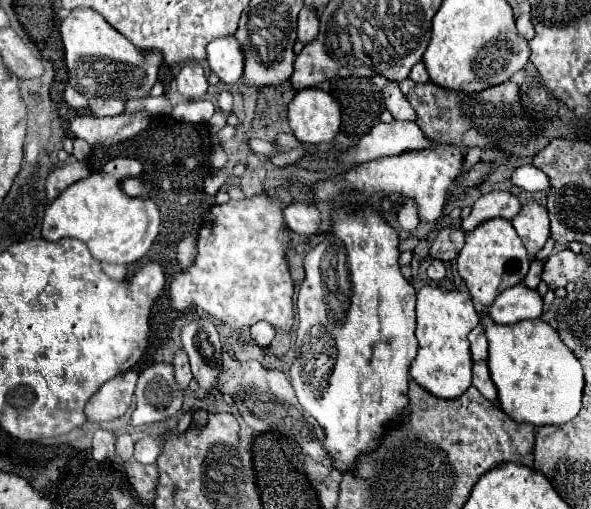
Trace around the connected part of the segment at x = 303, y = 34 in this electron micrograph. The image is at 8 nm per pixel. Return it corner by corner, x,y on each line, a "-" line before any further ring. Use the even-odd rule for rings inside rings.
303,6
303,10
299,12
299,24
297,24
297,34
299,40
303,44
309,44
309,40
313,40
319,32
319,18
317,12
309,6

